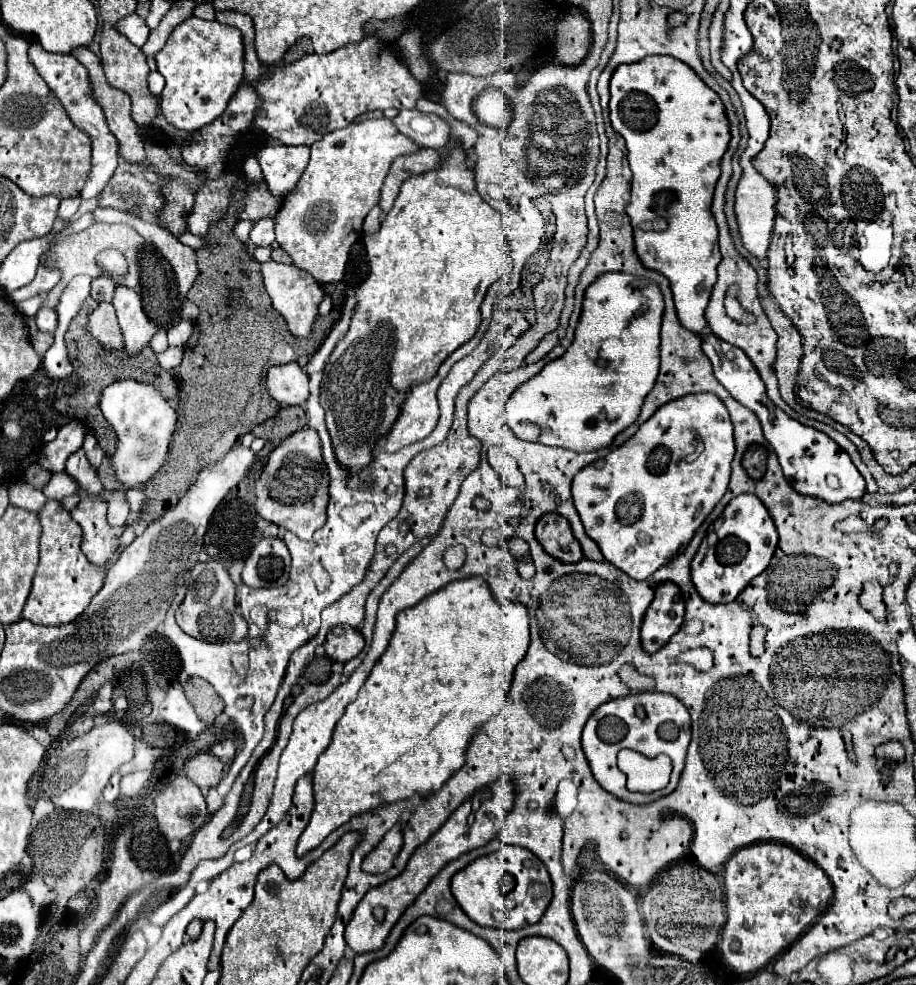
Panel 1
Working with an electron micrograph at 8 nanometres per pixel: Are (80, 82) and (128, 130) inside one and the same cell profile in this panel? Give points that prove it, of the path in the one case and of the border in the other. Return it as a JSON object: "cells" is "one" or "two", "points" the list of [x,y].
{"cells":"two","points":[[72,53],[85,66],[87,73],[90,74],[95,101],[98,101],[98,104],[102,107],[108,128],[118,139],[119,153],[123,162]]}

